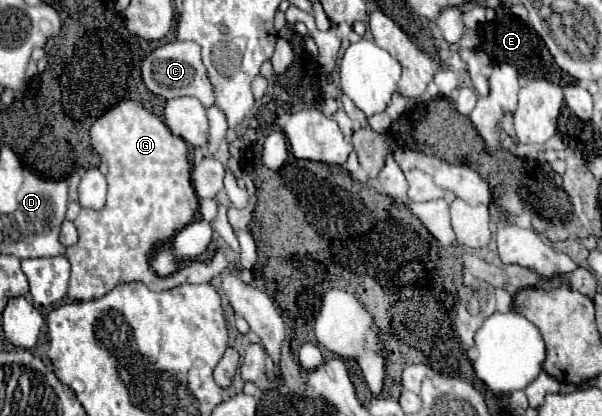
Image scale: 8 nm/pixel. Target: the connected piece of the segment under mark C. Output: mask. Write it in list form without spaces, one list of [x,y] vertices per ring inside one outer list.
[[[174,40],[174,42],[166,42],[166,44],[158,46],[156,50],[152,50],[152,54],[146,56],[142,62],[142,80],[152,94],[156,94],[164,100],[180,98],[180,96],[194,96],[206,108],[210,108],[214,104],[212,84],[208,80],[206,68],[200,58],[200,46],[196,42]]]

